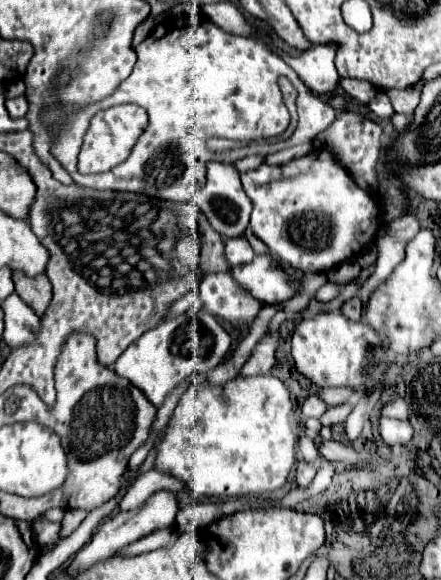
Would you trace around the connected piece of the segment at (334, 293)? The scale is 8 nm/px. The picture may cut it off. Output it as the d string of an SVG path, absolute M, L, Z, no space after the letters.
M327 282L324 286L322 286L318 290L318 294L315 295L319 301L327 302L330 301L338 296L340 287L336 284Z

